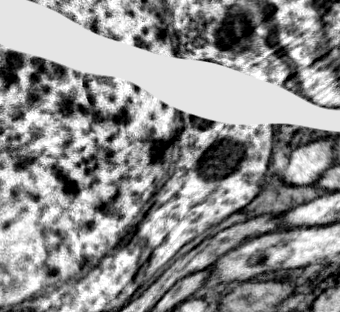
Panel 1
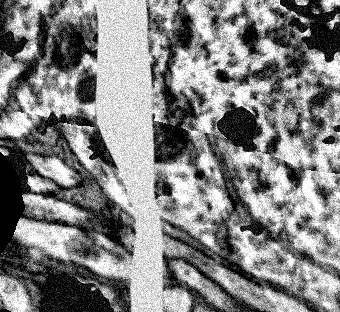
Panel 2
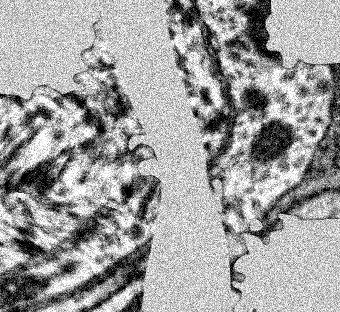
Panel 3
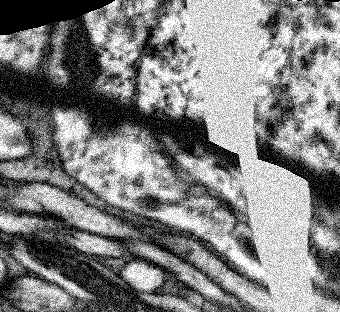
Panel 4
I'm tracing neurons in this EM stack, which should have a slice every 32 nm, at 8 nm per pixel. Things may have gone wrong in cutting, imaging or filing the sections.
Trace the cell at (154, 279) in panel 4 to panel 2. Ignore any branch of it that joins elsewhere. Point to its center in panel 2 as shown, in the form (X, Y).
(176, 300)

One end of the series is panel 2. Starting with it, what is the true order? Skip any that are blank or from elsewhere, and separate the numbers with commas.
2, 1, 3, 4

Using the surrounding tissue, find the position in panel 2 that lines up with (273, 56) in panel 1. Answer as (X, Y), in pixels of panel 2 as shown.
(34, 73)

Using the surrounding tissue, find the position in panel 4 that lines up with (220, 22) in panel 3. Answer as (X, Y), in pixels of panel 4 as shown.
(122, 58)

